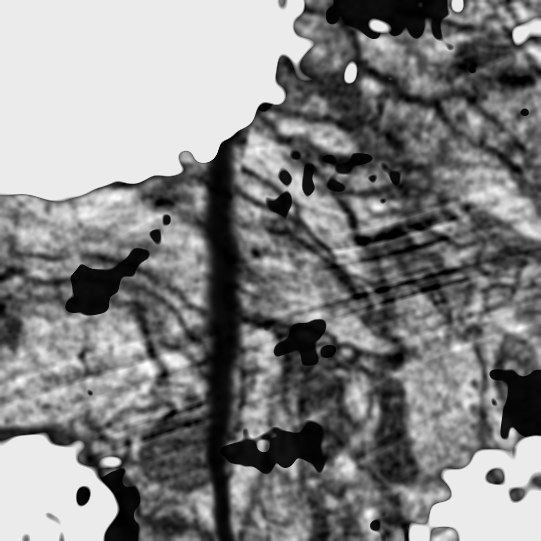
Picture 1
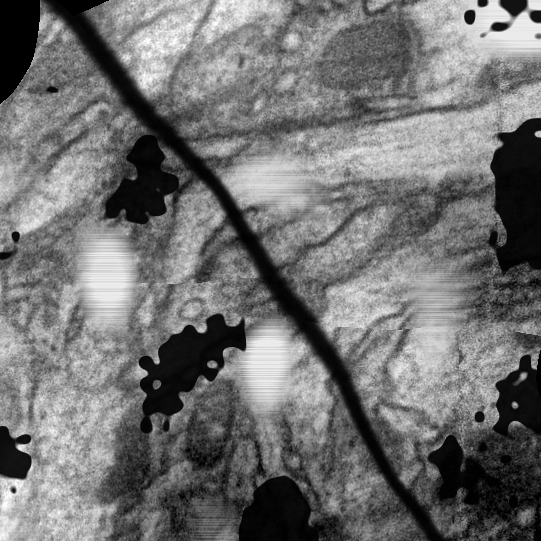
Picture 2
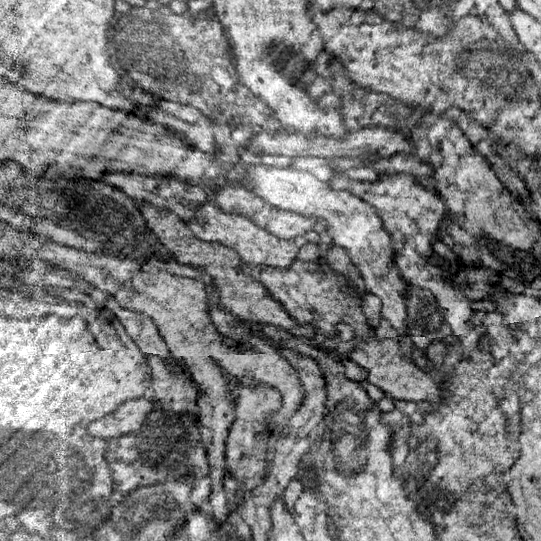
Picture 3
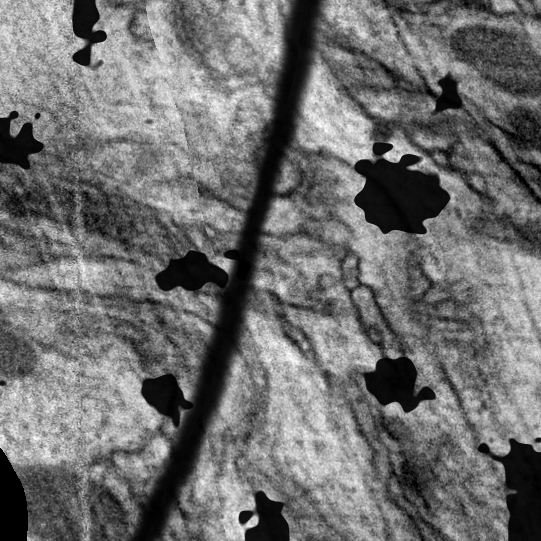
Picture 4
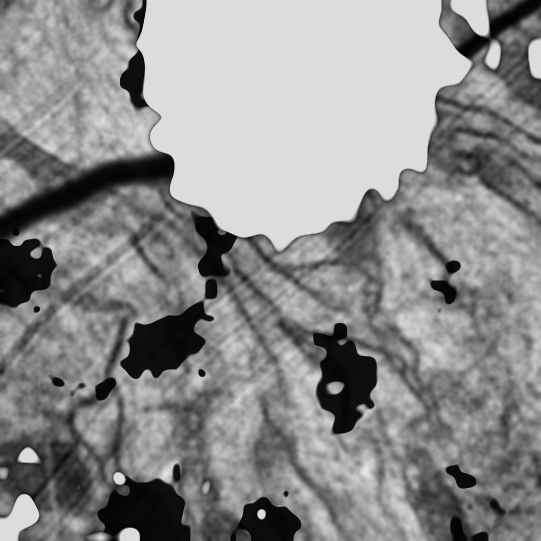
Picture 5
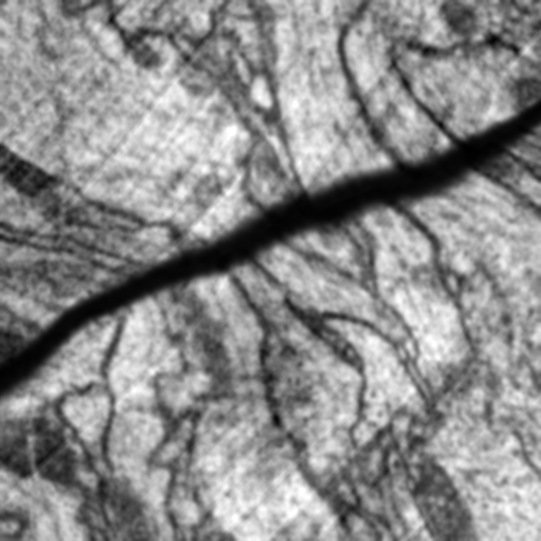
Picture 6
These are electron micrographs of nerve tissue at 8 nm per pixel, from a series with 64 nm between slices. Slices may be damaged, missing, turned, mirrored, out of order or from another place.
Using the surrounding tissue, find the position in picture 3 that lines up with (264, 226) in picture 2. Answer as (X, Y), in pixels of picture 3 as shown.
(262, 225)

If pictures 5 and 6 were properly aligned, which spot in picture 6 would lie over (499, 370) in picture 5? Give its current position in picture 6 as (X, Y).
(480, 363)

